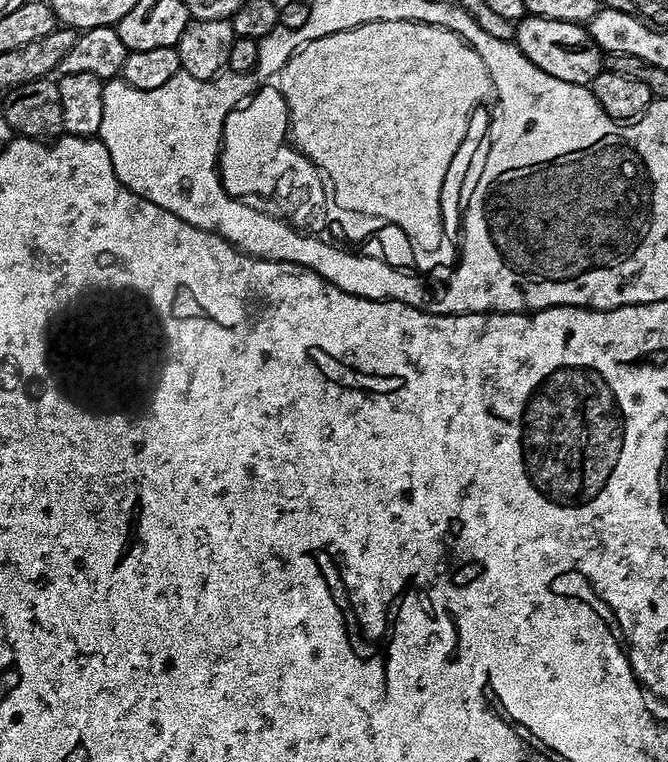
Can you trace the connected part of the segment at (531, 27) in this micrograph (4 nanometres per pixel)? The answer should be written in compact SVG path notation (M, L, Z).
M531 14L515 21L515 43L538 70L546 70L553 78L562 78L562 82L591 85L598 74L605 71L605 53L600 51L598 42L588 33L584 24L562 22L554 18L542 18Z

